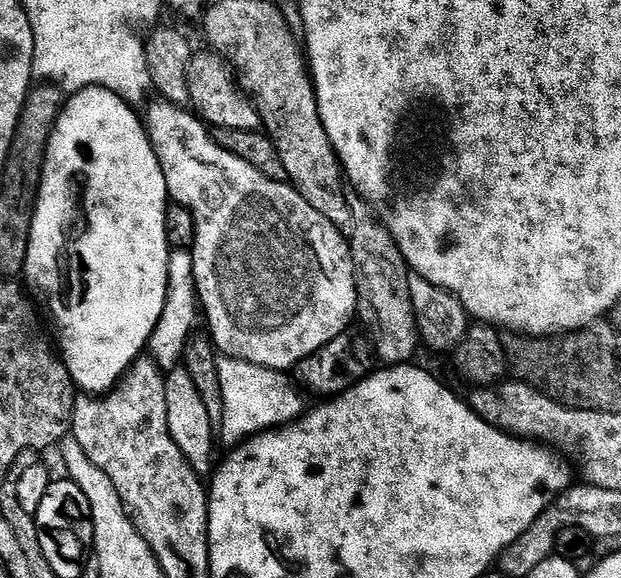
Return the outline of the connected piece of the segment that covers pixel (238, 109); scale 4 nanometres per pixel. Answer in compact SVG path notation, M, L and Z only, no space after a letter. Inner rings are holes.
M211 50L203 51L197 51L193 55L188 67L188 98L191 107L196 107L193 108L195 115L213 129L229 128L232 132L252 132L255 128L259 129L261 109L246 95L228 61Z

